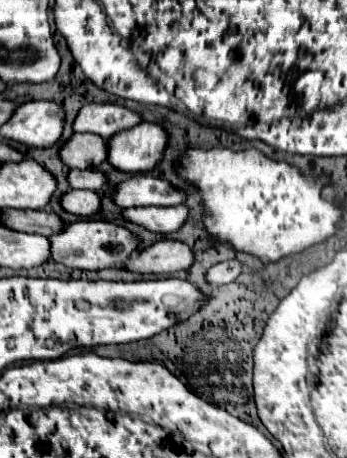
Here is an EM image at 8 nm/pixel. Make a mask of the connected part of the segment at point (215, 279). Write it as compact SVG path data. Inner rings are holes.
M223 261L223 263L213 265L207 271L205 279L211 285L227 285L227 283L231 283L239 275L239 271L241 271L241 263L239 261Z

